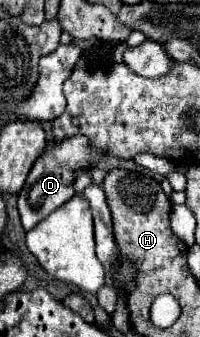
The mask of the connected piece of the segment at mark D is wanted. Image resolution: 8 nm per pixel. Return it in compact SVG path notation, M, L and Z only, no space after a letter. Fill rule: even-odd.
M69 137L63 139L63 143L57 143L53 149L45 151L37 163L31 167L27 181L23 189L19 191L19 201L17 209L21 215L21 223L25 231L31 231L39 221L43 221L49 213L53 213L57 207L61 207L65 201L69 201L75 191L73 191L73 171L85 169L89 161L97 161L103 153L89 149L87 137Z

